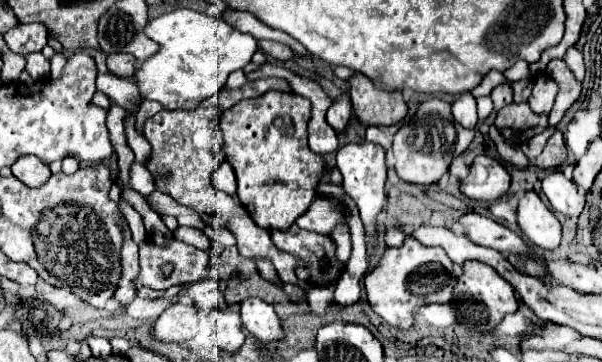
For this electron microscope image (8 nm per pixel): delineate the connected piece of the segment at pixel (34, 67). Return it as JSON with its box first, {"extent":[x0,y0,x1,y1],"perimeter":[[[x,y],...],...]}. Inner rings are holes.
{"extent":[25,52,51,82],"perimeter":[[[35,52],[35,54],[29,54],[27,56],[27,66],[25,70],[29,72],[29,76],[39,82],[39,80],[47,80],[49,78],[49,70],[51,70],[51,64],[49,60],[41,54],[41,52]]]}

